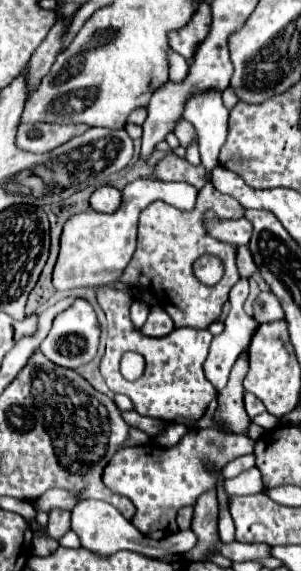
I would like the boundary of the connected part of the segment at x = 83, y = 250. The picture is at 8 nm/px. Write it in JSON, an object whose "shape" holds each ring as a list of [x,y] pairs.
{"shape":[[[153,176],[137,178],[123,188],[123,204],[115,214],[89,210],[69,218],[61,234],[61,252],[53,270],[53,286],[57,290],[71,290],[81,286],[107,286],[117,282],[135,252],[137,222],[141,210],[155,200],[165,200],[167,204],[181,210],[191,210],[195,206],[197,192],[199,190],[195,186],[189,186],[187,182],[161,182]]]}

